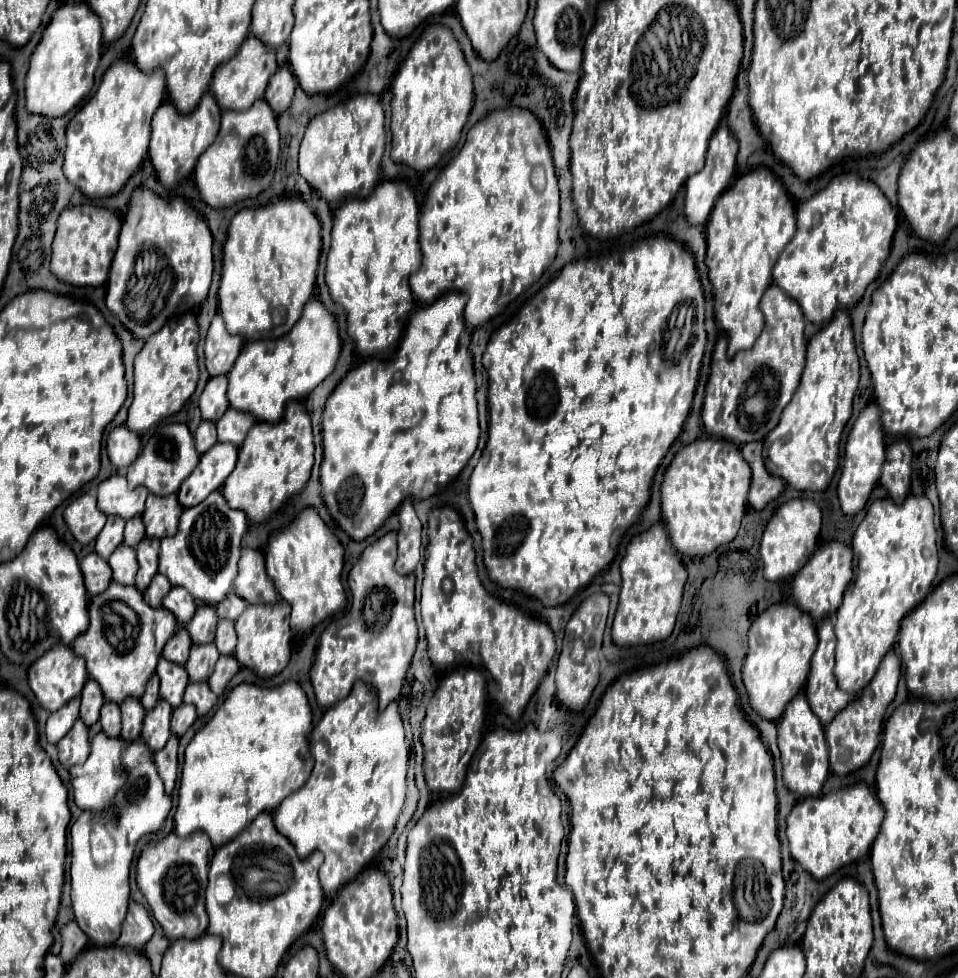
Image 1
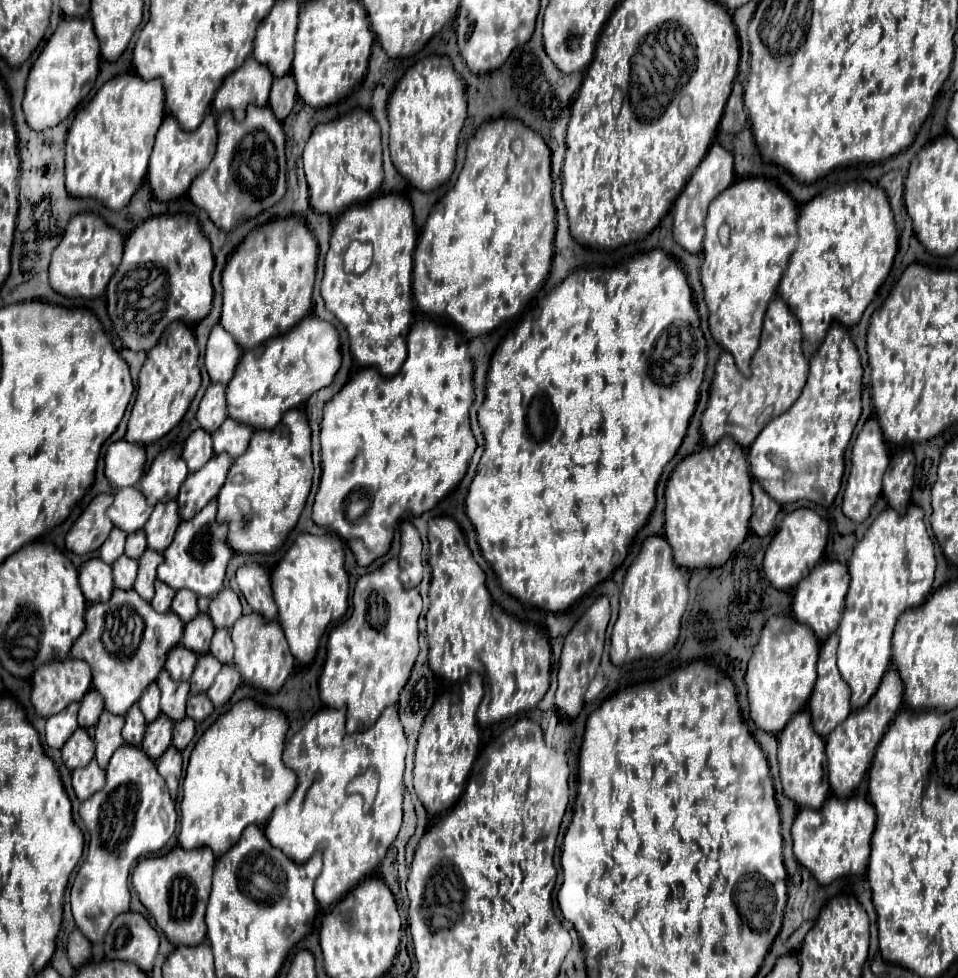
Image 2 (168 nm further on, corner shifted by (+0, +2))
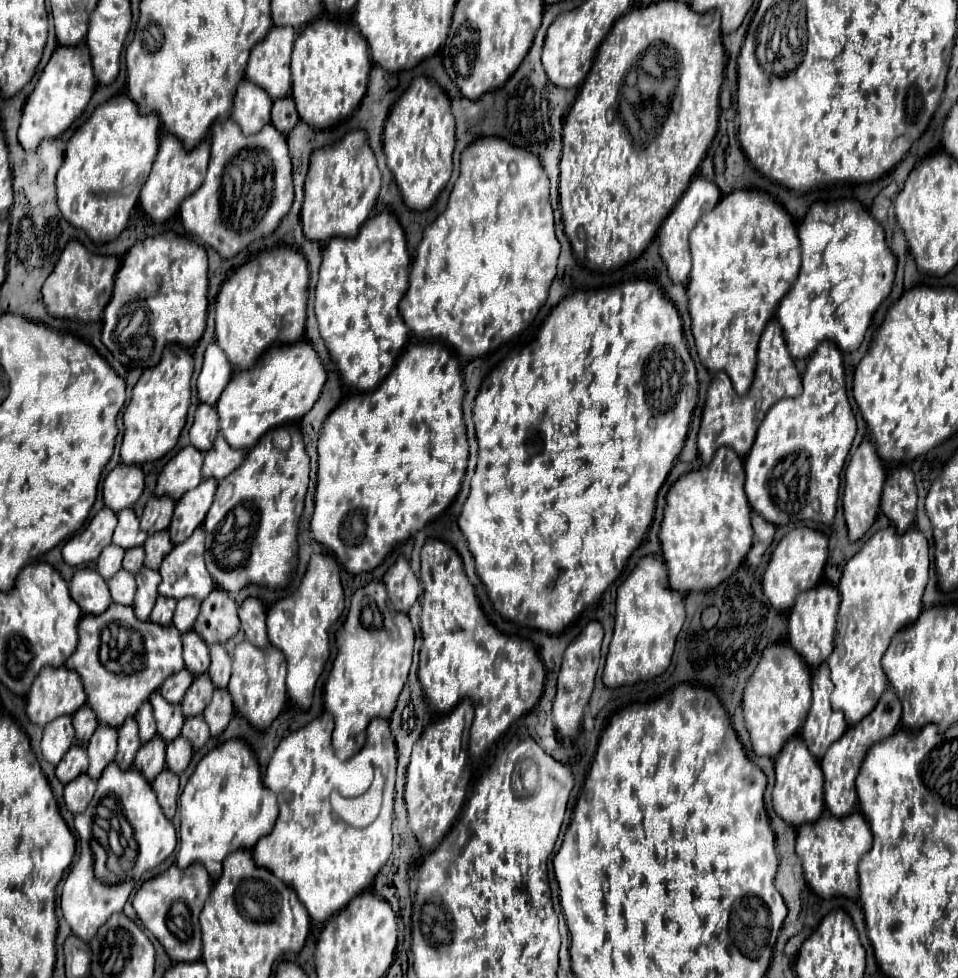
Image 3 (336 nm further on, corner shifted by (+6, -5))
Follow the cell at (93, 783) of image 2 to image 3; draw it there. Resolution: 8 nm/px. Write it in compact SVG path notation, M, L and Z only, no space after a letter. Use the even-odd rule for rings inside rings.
M82 775L78 779L74 779L72 783L66 785L64 789L64 803L66 803L66 809L70 813L82 813L88 803L92 801L94 797L94 791L96 791L96 783L90 781L88 775Z

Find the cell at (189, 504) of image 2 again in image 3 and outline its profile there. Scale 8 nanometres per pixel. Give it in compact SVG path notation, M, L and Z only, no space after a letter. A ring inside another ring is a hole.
M204 479L202 485L198 485L198 489L192 489L190 493L186 493L186 497L182 497L182 501L178 501L172 523L168 527L170 541L174 545L184 543L194 533L194 529L202 525L214 501L216 485L218 483L214 479Z

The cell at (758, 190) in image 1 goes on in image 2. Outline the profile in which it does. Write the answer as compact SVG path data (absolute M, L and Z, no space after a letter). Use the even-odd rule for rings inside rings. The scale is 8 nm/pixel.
M744 178L734 182L712 200L708 210L700 278L710 312L710 332L714 340L734 356L742 374L748 374L748 362L758 348L766 306L774 298L780 276L796 246L796 220L796 202L780 184L766 178ZM722 224L730 226L728 246L722 246L718 238Z

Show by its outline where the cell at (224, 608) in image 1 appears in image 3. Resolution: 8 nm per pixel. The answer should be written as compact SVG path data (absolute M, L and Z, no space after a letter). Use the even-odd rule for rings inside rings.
M214 589L202 601L202 609L198 621L194 623L194 631L206 641L206 645L230 641L240 631L238 607L234 599Z

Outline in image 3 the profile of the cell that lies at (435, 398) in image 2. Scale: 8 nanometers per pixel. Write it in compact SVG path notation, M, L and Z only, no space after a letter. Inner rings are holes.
M422 343L412 345L400 357L398 365L386 377L386 381L374 393L356 393L342 401L326 419L320 439L318 439L318 485L316 485L316 509L310 521L310 531L318 543L322 543L328 551L332 551L338 561L344 563L348 573L366 573L376 569L384 557L398 545L408 541L416 531L420 531L426 523L434 521L458 495L466 465L468 465L468 439L466 439L466 425L462 421L462 399L464 399L464 379L460 373L458 357L440 343Z

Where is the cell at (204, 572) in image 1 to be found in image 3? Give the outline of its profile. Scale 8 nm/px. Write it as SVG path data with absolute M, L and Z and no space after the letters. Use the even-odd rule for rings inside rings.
M198 527L190 539L176 545L172 553L162 561L162 583L158 587L160 595L174 599L206 599L214 589L214 581L210 581L210 575L206 573L204 551L206 547L202 527Z

